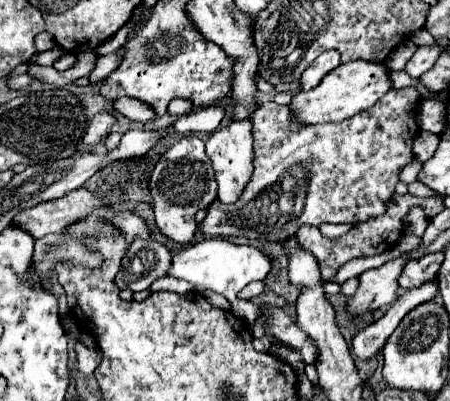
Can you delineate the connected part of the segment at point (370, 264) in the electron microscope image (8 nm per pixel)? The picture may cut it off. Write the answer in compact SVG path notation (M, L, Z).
M392 248L392 250L386 250L382 254L376 254L376 256L366 256L366 258L354 258L350 262L346 262L338 272L336 276L330 280L330 282L336 282L336 284L344 284L348 278L354 278L358 274L362 274L364 270L370 270L370 268L376 268L376 266L382 266L384 262L388 260L394 260L394 258L400 258L404 252L400 248Z

